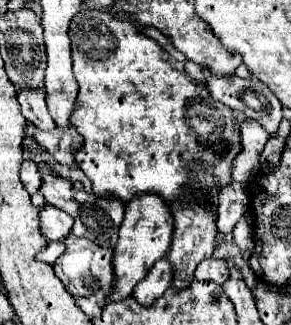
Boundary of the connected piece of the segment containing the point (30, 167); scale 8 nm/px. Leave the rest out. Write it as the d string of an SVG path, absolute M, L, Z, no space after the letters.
M24 162L20 170L20 178L30 194L34 194L40 188L40 168L34 162Z

